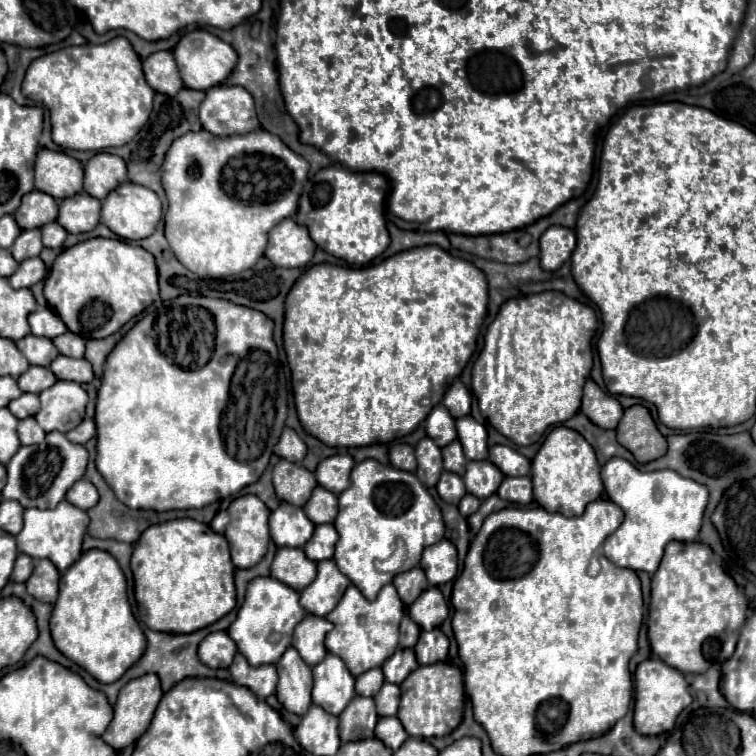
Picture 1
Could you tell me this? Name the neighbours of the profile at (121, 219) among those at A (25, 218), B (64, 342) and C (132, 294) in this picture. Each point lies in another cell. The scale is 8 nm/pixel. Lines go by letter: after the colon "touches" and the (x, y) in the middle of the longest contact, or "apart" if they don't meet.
A: apart
B: apart
C: touches (126, 240)

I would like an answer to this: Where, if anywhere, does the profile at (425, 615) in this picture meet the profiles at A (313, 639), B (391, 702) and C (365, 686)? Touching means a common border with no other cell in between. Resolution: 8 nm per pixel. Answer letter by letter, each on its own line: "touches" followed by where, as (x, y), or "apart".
A: apart
B: apart
C: apart

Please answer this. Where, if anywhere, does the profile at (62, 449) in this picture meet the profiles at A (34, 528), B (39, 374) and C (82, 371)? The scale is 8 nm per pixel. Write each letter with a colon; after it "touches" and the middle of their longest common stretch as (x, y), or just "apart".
A: touches (44, 508)
B: apart
C: apart

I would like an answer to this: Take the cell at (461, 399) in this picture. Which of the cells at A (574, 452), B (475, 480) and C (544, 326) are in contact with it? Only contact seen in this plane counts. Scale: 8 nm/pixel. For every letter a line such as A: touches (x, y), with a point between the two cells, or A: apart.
A: apart
B: apart
C: touches (471, 395)

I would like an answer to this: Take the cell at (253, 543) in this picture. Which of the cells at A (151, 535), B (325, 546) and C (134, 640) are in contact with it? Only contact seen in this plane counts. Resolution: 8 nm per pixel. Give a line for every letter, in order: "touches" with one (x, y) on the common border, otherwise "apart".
A: touches (227, 542)
B: apart
C: apart

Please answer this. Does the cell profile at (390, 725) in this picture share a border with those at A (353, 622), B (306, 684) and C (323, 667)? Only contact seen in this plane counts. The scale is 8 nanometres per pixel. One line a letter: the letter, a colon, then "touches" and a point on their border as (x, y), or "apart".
A: apart
B: apart
C: apart

